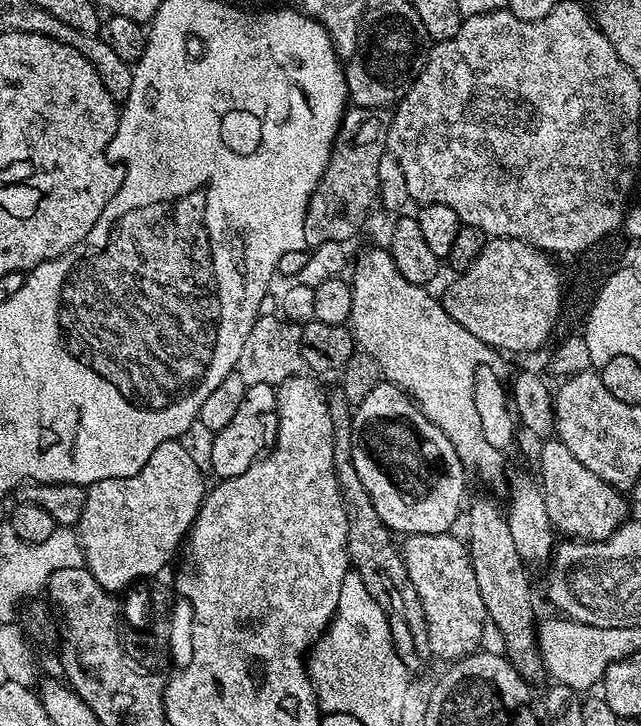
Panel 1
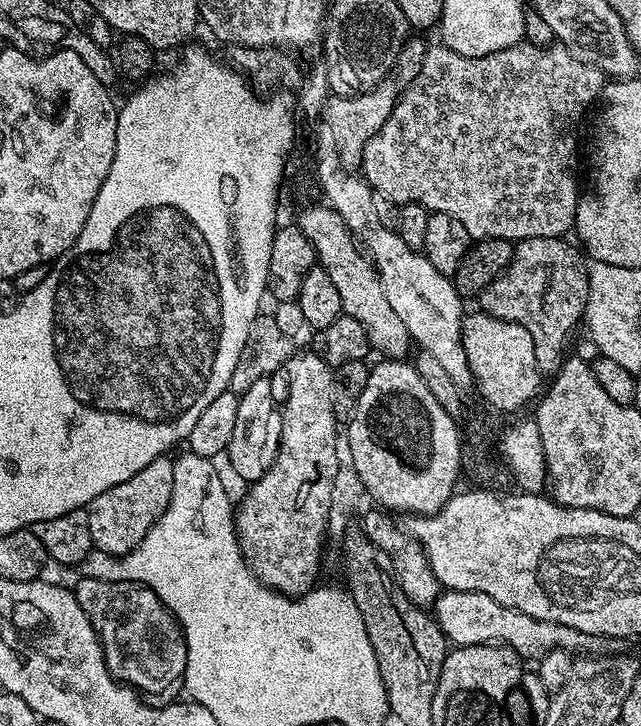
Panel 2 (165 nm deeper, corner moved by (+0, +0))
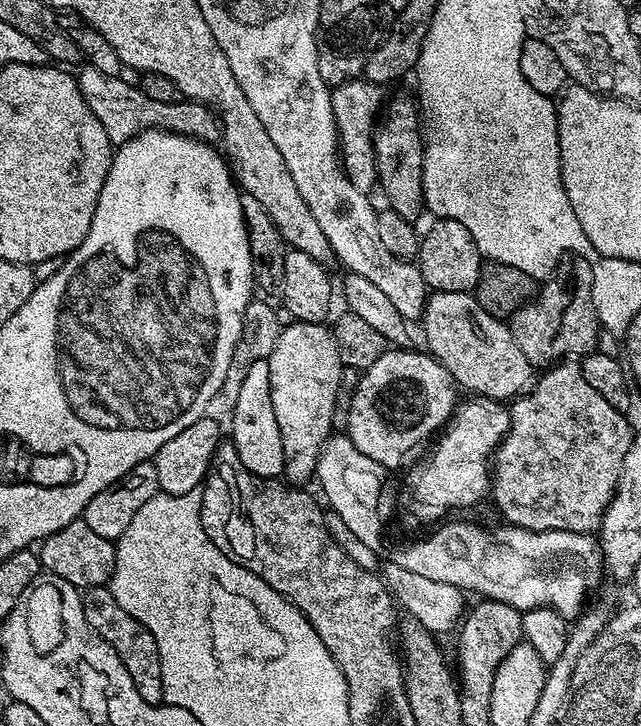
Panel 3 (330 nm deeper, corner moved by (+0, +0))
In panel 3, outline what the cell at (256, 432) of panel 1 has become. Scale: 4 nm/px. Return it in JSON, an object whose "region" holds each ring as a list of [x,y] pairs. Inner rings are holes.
{"region":[[[267,360],[254,362],[254,366],[246,370],[242,390],[238,393],[238,406],[234,406],[234,414],[230,417],[231,424],[230,443],[238,450],[242,466],[259,476],[279,477],[284,471],[284,451],[282,434],[274,418],[274,402],[270,398],[270,366]]]}

